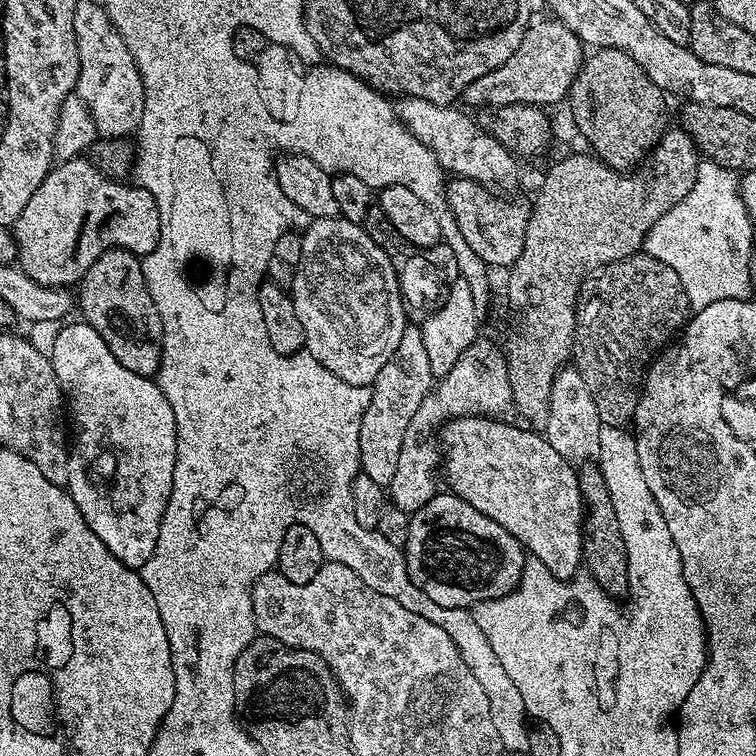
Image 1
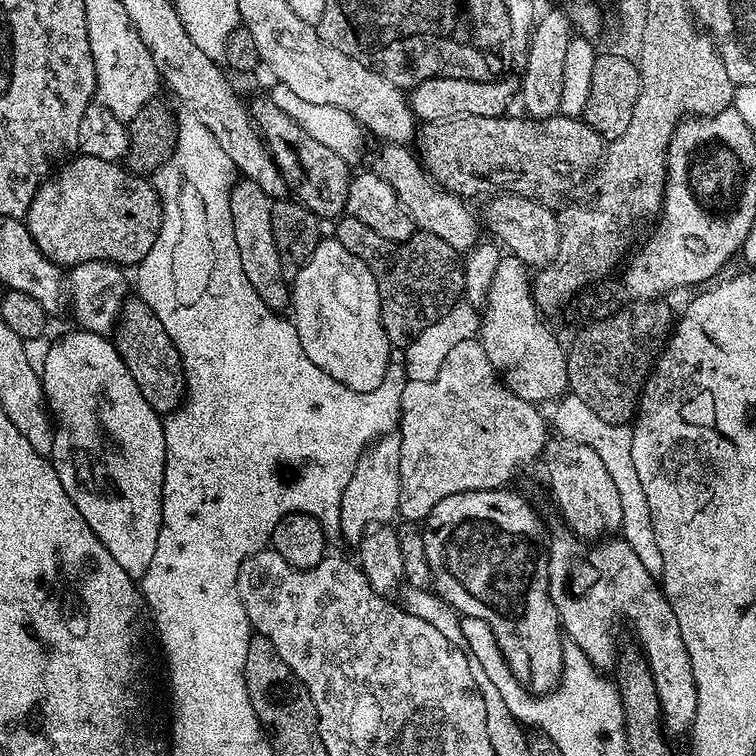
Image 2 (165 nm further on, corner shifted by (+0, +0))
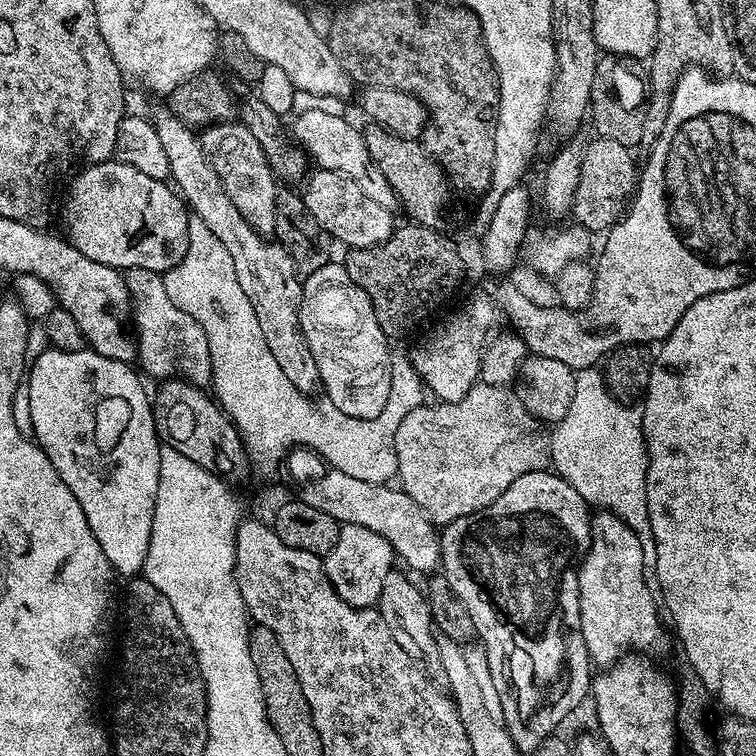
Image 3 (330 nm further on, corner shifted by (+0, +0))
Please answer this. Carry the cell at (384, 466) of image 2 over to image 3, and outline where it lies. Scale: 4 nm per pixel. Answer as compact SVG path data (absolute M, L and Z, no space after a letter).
M346 524L341 527L338 542L323 557L324 572L332 583L332 589L350 606L371 608L380 599L382 582L386 574L393 571L394 553L390 542L376 534L374 530L357 524Z

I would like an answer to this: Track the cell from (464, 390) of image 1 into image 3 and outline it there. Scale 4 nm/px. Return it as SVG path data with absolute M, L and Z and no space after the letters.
M477 382L473 384L472 388L469 389L461 400L453 404L436 402L433 405L433 408L421 406L410 410L410 414L406 414L406 418L402 418L402 422L398 422L398 430L394 434L396 476L398 477L399 487L403 488L406 494L410 494L410 498L414 498L414 502L418 502L418 506L422 506L422 510L431 518L433 524L443 526L454 522L458 518L462 518L466 514L474 514L478 510L490 506L490 502L494 502L494 498L501 496L510 486L510 482L515 482L516 479L522 478L522 474L526 474L527 472L542 472L549 467L549 437L546 435L545 425L527 412L526 407L519 401L519 398L511 387L502 384Z

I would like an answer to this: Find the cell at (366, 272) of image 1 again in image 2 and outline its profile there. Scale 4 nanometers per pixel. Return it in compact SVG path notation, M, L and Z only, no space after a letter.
M324 238L310 254L306 266L298 270L290 287L290 316L309 364L355 392L377 388L386 378L390 347L380 321L378 282L370 274L370 266L350 254L335 238Z

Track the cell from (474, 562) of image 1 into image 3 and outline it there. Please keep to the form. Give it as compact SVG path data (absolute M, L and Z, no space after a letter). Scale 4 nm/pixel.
M545 470L542 472L527 472L522 474L490 506L478 510L474 514L466 514L454 522L443 525L440 532L440 563L442 575L448 580L454 594L461 600L463 606L469 611L474 626L475 635L479 643L486 650L486 658L490 666L490 674L494 678L494 686L500 695L500 716L505 728L517 751L521 754L534 754L538 746L546 737L553 735L556 728L580 703L587 701L594 679L594 665L588 658L586 642L582 638L580 629L580 603L578 602L578 565L587 549L591 536L590 505L583 500L582 495L563 480L556 472Z

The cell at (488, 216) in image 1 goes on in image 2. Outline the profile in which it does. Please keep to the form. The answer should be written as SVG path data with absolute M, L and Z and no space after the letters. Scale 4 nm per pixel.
M387 142L381 143L379 147L380 153L376 156L374 171L386 182L390 182L390 186L398 194L402 206L410 214L417 229L434 234L434 238L442 238L442 242L446 242L446 246L450 246L455 252L461 254L475 248L481 239L481 225L478 220L478 225L476 225L471 210L464 205L467 203L461 197L439 187L432 175L425 172L417 153L411 147Z

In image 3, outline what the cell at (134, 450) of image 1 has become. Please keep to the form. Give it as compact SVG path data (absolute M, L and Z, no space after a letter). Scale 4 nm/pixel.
M49 347L40 357L31 361L26 372L26 387L30 398L34 439L40 449L48 455L50 462L54 462L54 470L58 470L58 478L62 478L62 482L66 482L66 486L70 486L70 494L74 494L74 498L78 498L78 502L82 506L82 514L86 514L86 522L90 522L90 530L94 530L94 538L98 538L98 546L102 546L102 554L106 554L106 558L111 562L113 573L117 577L124 576L123 578L132 578L144 571L146 554L152 537L152 515L158 494L158 462L162 447L162 441L156 435L152 417L150 392L144 389L144 384L136 377L135 371L137 372L137 369L132 364L124 364L121 360L111 360L91 350L63 352Z

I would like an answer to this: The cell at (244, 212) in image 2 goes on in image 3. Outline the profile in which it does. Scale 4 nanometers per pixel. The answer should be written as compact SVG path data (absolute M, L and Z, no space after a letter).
M229 122L208 125L199 133L198 139L204 155L208 157L222 182L222 190L226 190L230 202L234 202L234 206L238 208L238 214L242 214L242 218L246 218L246 222L250 222L250 226L254 226L261 236L271 237L276 230L278 177L272 173L272 167L258 138L254 138L254 134L243 122Z

